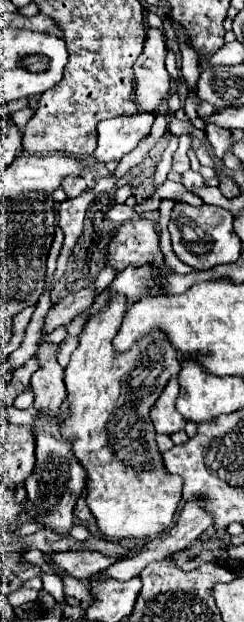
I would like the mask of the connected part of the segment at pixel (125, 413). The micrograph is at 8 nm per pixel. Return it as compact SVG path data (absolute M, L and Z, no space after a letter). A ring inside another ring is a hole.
M110 295L110 305L92 315L80 333L80 345L72 353L68 367L64 369L64 383L68 391L68 417L62 421L62 437L72 443L72 453L86 471L86 505L96 517L98 529L110 539L152 539L166 531L178 509L182 497L180 477L172 477L162 461L162 453L156 447L156 429L152 427L150 407L160 397L162 389L172 375L180 371L176 351L164 341L162 333L152 333L142 337L132 345L128 353L118 353L112 357L112 337L120 329L120 321L126 313L126 297Z

